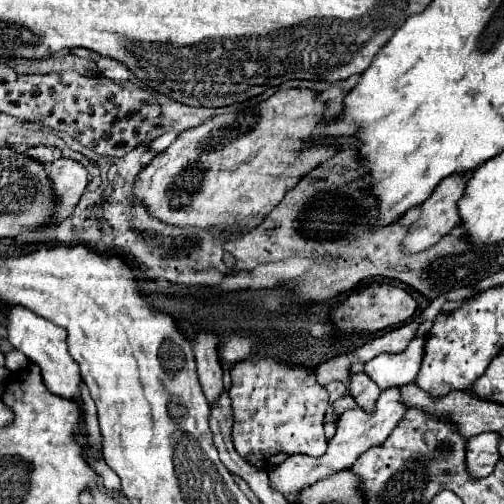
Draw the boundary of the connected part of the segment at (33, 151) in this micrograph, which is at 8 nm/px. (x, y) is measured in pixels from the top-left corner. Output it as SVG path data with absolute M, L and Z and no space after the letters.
M43 144L33 146L33 148L27 150L27 154L29 154L31 158L37 158L37 160L41 160L41 162L53 162L53 160L55 160L55 152L57 152L55 146L43 146Z

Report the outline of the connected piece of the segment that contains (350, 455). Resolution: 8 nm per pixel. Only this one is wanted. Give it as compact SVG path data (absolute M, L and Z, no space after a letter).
M387 388L381 390L379 398L375 400L375 410L373 412L365 412L363 408L353 408L341 414L339 422L337 422L337 434L329 440L329 448L321 458L311 458L305 454L293 454L289 458L285 458L279 466L275 466L269 472L269 482L271 488L281 492L283 496L297 496L305 486L311 486L319 480L325 480L345 468L351 468L353 462L359 458L359 454L367 452L373 446L379 446L387 440L387 436L393 432L393 428L397 426L397 422L401 422L401 418L405 416L409 408L403 404L401 400L401 388Z

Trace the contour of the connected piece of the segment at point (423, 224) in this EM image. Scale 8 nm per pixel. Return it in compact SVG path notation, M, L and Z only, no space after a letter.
M457 172L449 178L445 178L435 192L421 204L421 218L411 226L409 236L405 238L405 250L409 250L409 254L421 252L433 244L437 244L445 234L449 234L457 224L459 224L459 200L465 194L465 186L467 180L471 178L471 172Z

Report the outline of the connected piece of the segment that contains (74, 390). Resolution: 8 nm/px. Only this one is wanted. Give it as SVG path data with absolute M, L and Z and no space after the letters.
M9 306L5 312L7 318L7 340L21 350L31 362L41 366L41 374L45 380L45 386L59 396L65 398L73 398L73 400L81 400L79 398L79 382L81 382L81 374L79 374L79 366L77 362L73 362L69 350L67 350L67 334L65 328L49 322L47 318L37 316L35 312L29 312L25 306Z

